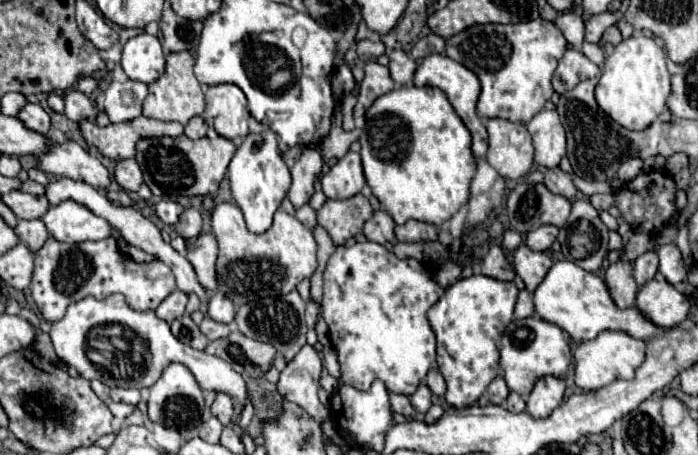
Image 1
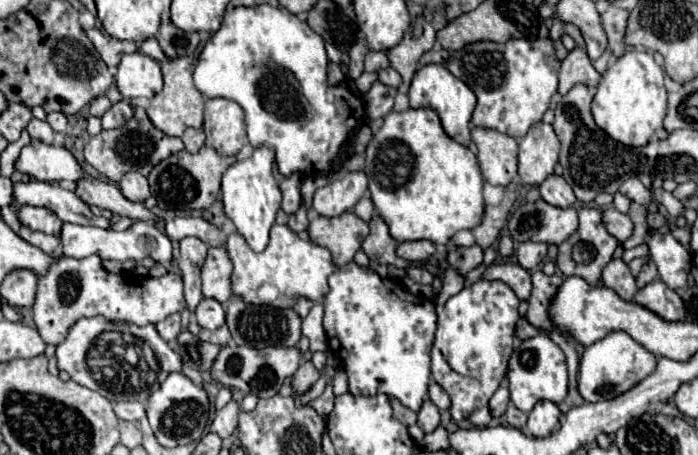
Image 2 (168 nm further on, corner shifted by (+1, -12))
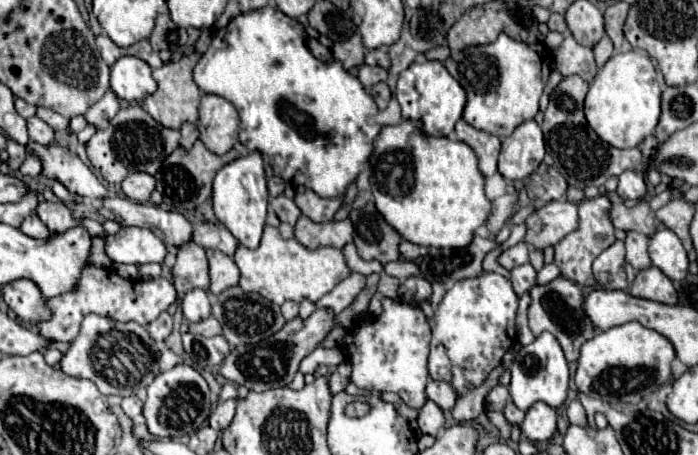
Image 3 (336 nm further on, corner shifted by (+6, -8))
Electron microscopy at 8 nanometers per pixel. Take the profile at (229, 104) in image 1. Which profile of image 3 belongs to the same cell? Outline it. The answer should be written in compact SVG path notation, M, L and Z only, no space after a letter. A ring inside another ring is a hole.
M202 94L196 126L200 130L200 140L210 152L226 154L238 140L238 124L238 112L226 98Z

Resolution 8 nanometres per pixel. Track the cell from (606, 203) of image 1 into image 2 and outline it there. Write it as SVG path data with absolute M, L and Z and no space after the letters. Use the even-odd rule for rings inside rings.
M617 208L603 210L603 224L609 234L613 234L619 242L625 242L633 232L633 222L627 214L621 214Z

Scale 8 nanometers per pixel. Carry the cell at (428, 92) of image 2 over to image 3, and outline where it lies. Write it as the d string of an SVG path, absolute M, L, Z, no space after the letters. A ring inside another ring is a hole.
M426 60L422 64L412 64L406 68L398 78L396 88L396 100L402 106L402 118L410 120L422 120L424 132L430 136L452 136L454 124L462 118L464 106L466 106L466 92L454 80L442 62L438 60Z

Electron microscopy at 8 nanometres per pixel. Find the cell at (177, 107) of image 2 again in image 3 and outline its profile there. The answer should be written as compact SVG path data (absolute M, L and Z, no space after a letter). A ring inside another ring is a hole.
M190 54L184 56L180 62L174 64L164 64L162 68L156 68L152 72L154 80L158 82L158 90L154 94L150 94L144 100L144 110L162 126L166 128L180 128L184 122L192 122L194 124L194 110L196 110L196 120L198 120L198 102L200 102L200 90L192 80L192 68L198 62L200 54Z

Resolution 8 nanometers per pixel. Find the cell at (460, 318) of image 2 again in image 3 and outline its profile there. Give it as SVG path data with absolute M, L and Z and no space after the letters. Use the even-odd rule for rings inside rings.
M484 272L482 276L456 282L442 298L434 316L436 324L432 324L430 358L428 358L428 370L432 380L452 384L458 396L464 396L468 390L482 386L488 374L500 364L504 352L516 342L516 322L514 322L516 308L518 308L518 296L514 294L510 280L500 274Z

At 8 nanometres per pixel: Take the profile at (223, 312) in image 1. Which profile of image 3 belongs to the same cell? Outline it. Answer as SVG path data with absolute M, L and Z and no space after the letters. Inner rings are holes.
M192 290L182 298L182 310L184 318L188 322L202 322L208 316L212 316L212 306L208 300L206 290Z

